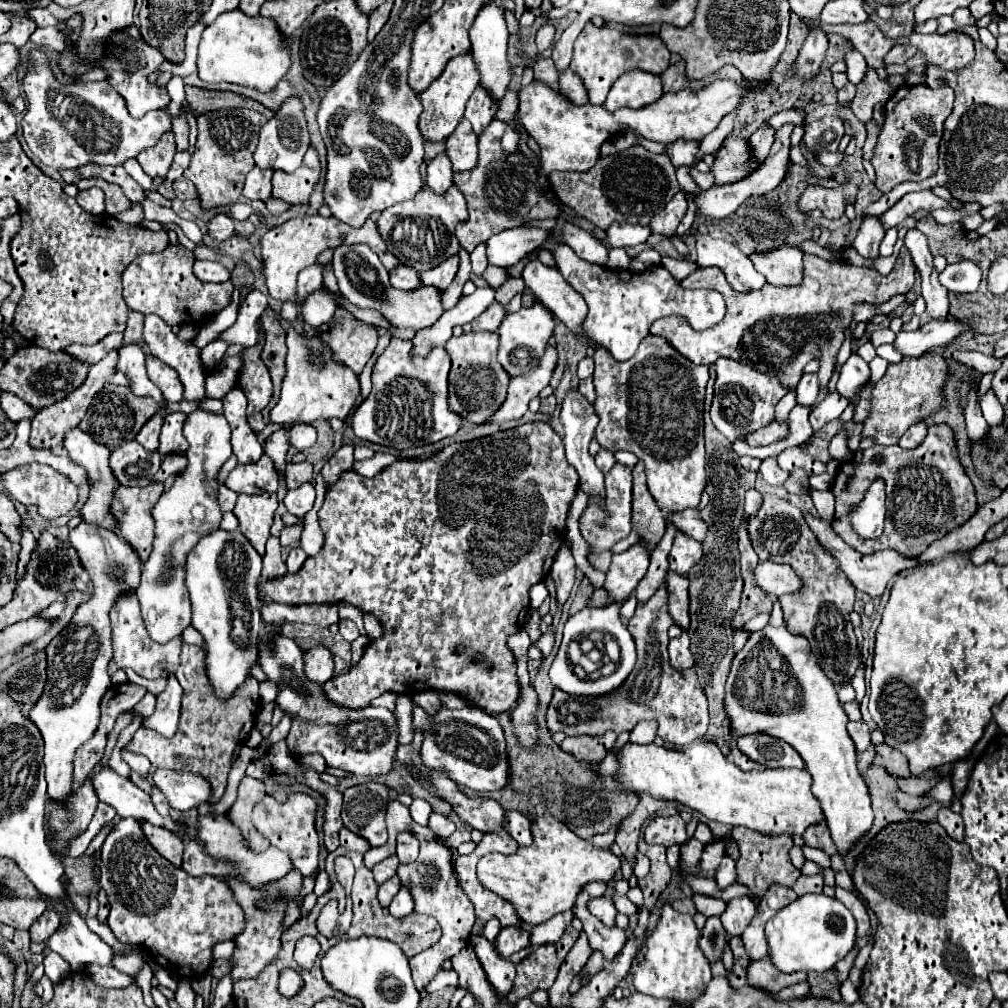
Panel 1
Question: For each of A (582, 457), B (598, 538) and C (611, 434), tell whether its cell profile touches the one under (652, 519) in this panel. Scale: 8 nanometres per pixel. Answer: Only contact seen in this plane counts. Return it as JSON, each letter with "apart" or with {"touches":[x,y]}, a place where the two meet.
{"A":"apart","B":{"touches":[632,498]},"C":{"touches":[648,488]}}

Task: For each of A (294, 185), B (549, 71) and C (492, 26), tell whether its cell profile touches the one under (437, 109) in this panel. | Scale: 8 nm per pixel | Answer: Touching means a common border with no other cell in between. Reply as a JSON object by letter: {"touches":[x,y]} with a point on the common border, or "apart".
{"A":"apart","B":"apart","C":{"touches":[476,65]}}

